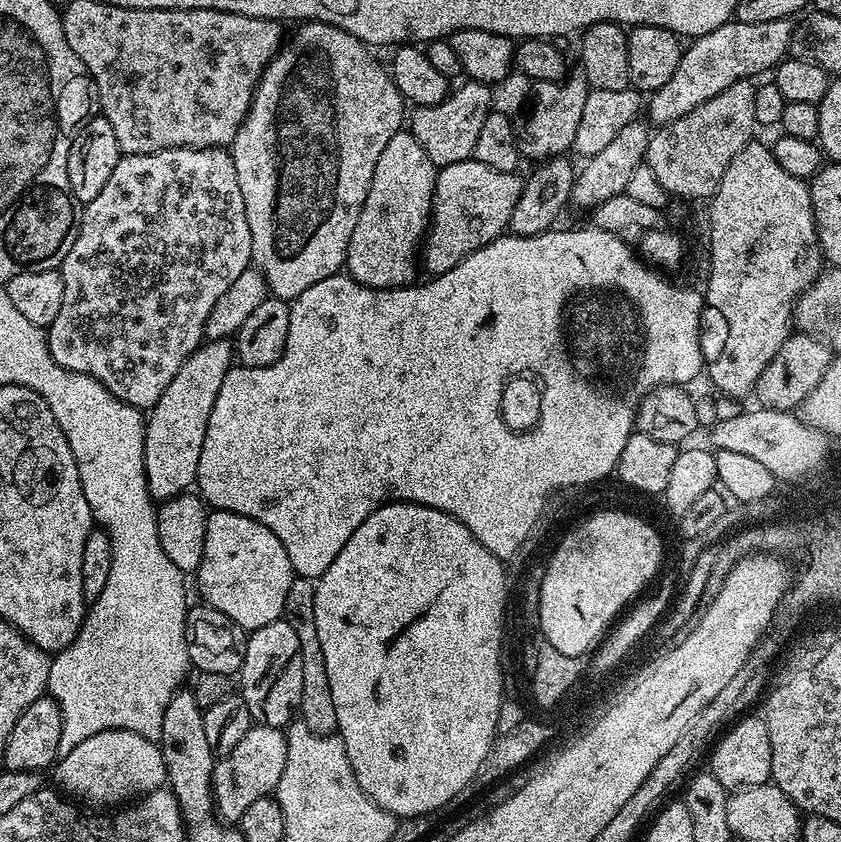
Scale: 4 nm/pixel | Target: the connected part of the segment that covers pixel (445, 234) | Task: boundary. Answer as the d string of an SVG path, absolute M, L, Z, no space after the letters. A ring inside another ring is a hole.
M475 158L454 162L439 169L436 174L436 188L433 190L430 227L426 233L426 243L422 248L422 264L429 268L433 277L454 270L461 258L477 252L481 246L496 240L508 228L514 206L520 197L522 180L516 172L499 172L488 168Z

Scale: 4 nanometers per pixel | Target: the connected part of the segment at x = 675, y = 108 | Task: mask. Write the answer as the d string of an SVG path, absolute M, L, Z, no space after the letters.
M733 19L731 22L718 26L710 34L706 34L708 40L701 36L695 37L691 41L692 45L684 48L684 53L688 60L682 60L684 64L678 62L680 72L674 70L676 80L671 80L672 84L666 82L668 88L662 86L660 89L651 93L656 97L656 118L651 123L656 126L669 124L671 120L682 118L690 114L699 105L696 100L706 102L704 96L714 98L712 92L722 94L726 90L724 84L730 86L728 80L738 82L749 78L757 78L763 72L771 73L781 60L789 55L792 47L792 34L794 24L791 19L775 20L774 22L742 22Z

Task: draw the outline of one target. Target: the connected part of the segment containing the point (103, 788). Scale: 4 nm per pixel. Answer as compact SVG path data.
M117 728L94 734L86 738L86 742L78 742L70 754L57 759L55 772L56 780L61 784L59 787L69 797L77 796L88 804L116 804L112 806L120 806L133 798L154 792L166 780L164 753L159 743L155 739L139 736L136 732Z

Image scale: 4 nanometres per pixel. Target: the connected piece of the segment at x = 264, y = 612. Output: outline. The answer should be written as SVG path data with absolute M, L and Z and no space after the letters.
M220 528L209 534L202 552L198 577L203 603L214 610L222 610L226 618L245 630L261 628L284 616L286 598L294 577L292 563L290 554L286 554L286 546L282 546L280 540L272 538L269 541L267 544L260 536L253 540L248 536L235 540L228 536L226 529Z

